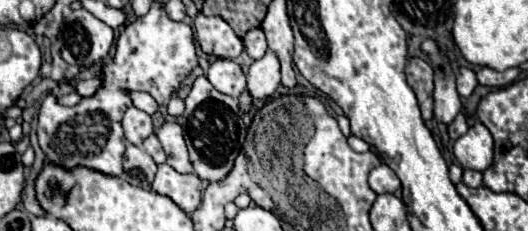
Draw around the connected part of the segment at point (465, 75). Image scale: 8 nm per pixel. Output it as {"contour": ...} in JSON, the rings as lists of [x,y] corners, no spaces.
{"contour":[[[461,68],[457,72],[457,92],[463,96],[463,98],[469,98],[471,92],[475,90],[477,86],[477,76],[471,68]]]}

